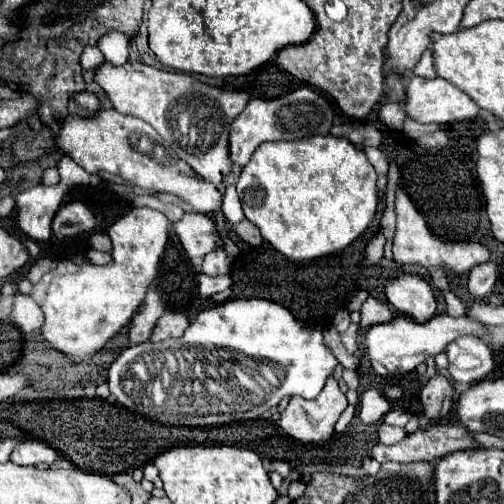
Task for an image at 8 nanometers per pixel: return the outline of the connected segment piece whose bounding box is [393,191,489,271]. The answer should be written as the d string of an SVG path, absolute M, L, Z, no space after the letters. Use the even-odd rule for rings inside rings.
M397 191L395 211L397 211L397 231L393 237L393 261L397 265L419 265L419 267L439 267L439 269L449 269L449 271L469 271L475 265L489 261L489 249L481 243L447 241L447 239L433 235L423 215L415 209L411 199L403 191Z

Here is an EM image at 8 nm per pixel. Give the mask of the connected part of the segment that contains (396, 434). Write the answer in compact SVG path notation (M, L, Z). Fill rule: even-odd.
M381 423L377 429L377 441L383 445L395 445L403 437L405 437L405 429L401 429L401 427L391 427L391 425Z

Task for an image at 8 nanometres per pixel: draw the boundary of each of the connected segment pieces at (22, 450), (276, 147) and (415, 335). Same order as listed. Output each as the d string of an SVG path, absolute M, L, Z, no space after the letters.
M31 439L31 441L25 441L13 449L11 461L17 465L37 465L37 463L53 465L57 461L57 451L47 447L45 443Z
M331 133L299 141L273 141L259 145L241 171L237 193L245 217L261 231L263 239L287 259L295 261L311 261L343 251L369 227L379 205L377 171L369 163L365 151L357 149L347 137L335 137Z
M435 315L427 323L417 323L415 319L409 317L397 317L389 323L381 323L365 331L363 335L363 351L357 351L357 359L367 359L377 375L391 383L399 383L399 379L407 377L409 373L415 371L419 363L425 363L429 355L443 353L451 341L455 341L459 335L475 335L475 337L485 337L489 329L481 325L479 321L471 317L449 317L449 315Z

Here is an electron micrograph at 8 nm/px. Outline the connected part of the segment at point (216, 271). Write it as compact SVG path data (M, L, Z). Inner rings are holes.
M223 249L213 251L211 255L205 257L201 271L205 275L213 275L213 277L215 275L229 275L229 271L231 271L231 259L229 259L229 255Z

